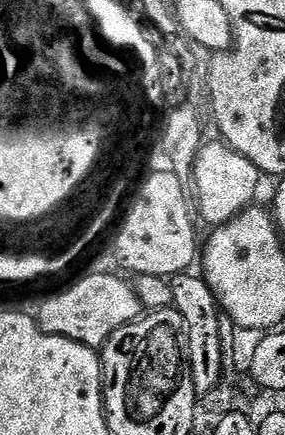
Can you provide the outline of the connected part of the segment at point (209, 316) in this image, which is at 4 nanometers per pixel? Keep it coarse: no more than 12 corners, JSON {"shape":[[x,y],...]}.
{"shape":[[198,272],[170,278],[196,394],[224,380],[219,301]]}

